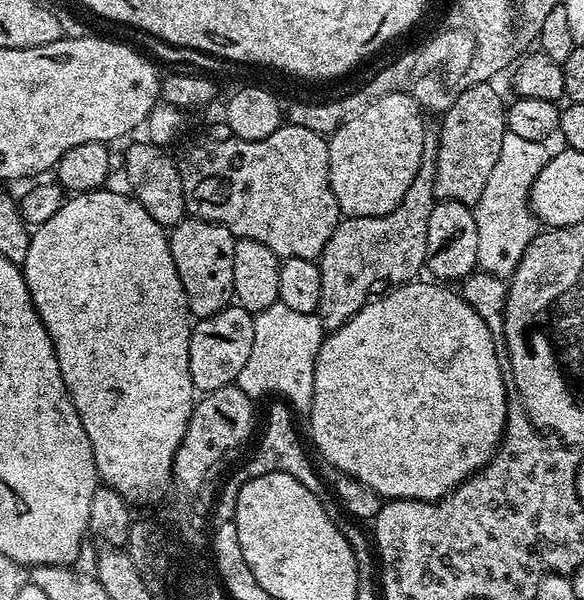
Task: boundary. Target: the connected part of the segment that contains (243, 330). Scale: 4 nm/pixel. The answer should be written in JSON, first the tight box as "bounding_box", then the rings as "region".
{"bounding_box":[188,303,254,395],"region":[[[237,303],[221,309],[216,315],[201,318],[191,328],[188,343],[190,381],[195,390],[205,395],[225,385],[235,384],[238,373],[246,362],[246,354],[252,351],[253,338],[254,314]]]}

